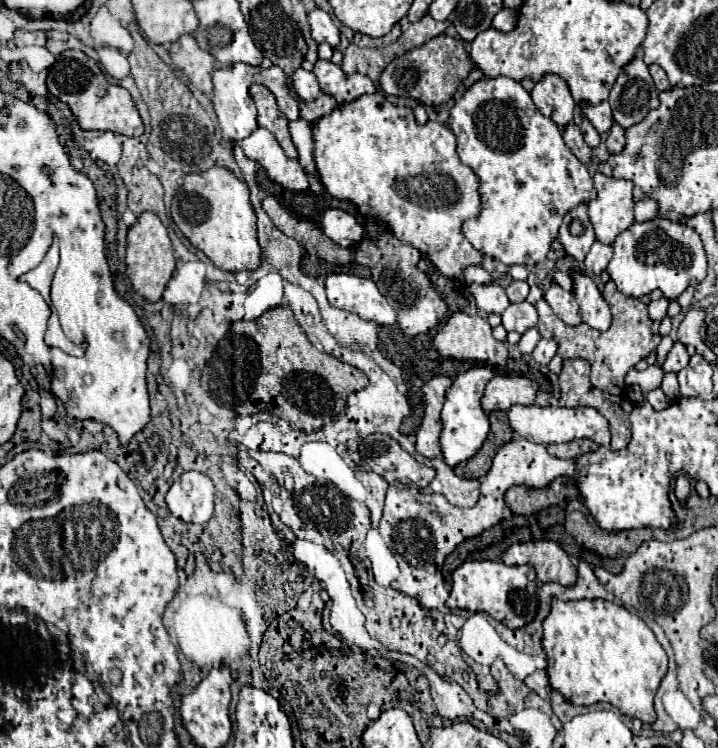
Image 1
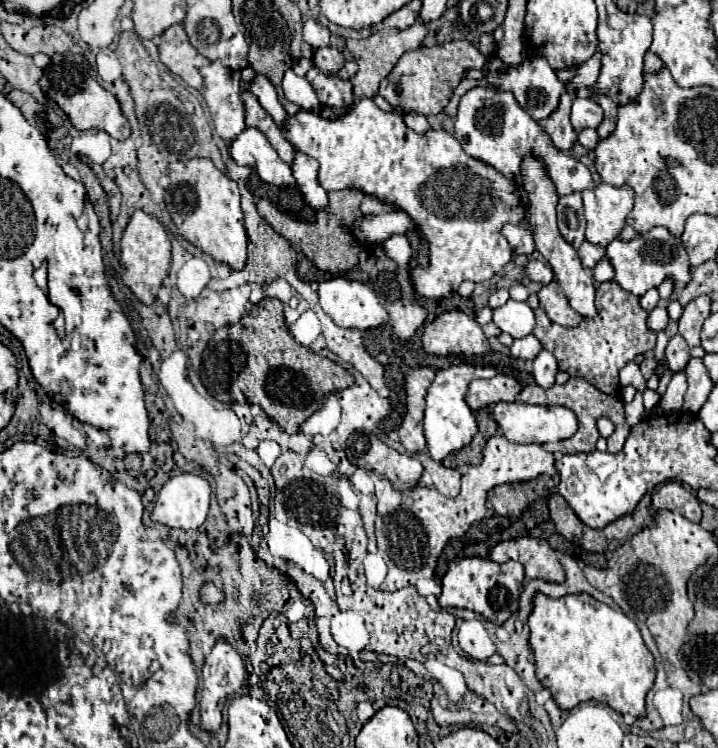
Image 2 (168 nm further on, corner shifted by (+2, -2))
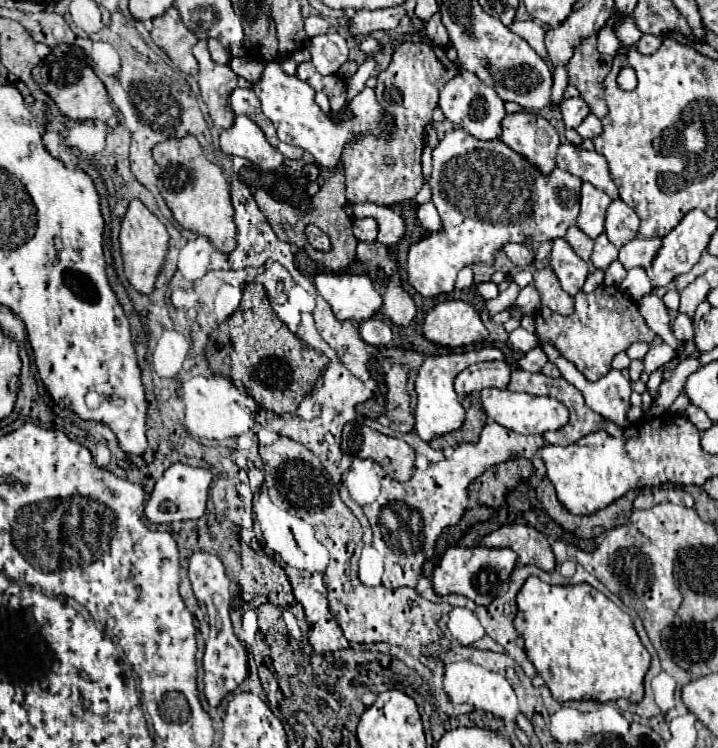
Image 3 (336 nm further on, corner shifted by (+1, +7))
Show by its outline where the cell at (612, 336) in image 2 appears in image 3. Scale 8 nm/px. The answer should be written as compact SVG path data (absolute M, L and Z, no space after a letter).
M599 285L591 293L579 291L575 295L575 311L567 317L553 313L549 307L541 307L535 313L537 333L543 341L551 341L565 359L569 359L589 381L597 381L611 369L611 359L625 351L635 341L651 343L655 333L647 327L639 315L637 305L617 287Z

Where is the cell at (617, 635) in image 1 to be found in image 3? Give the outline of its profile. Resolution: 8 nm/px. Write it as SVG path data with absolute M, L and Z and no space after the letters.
M529 577L517 593L517 613L513 619L517 633L525 641L525 651L545 685L557 701L615 701L619 697L639 703L643 699L643 677L651 657L637 637L631 617L601 591L587 583L579 585L547 585L539 577Z

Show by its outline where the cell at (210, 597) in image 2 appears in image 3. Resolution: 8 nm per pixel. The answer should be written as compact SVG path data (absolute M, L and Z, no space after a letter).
M195 551L189 557L189 579L193 585L193 593L197 599L205 601L207 611L209 611L209 625L211 633L205 645L205 655L203 655L203 669L205 669L205 697L211 707L217 707L223 697L231 691L235 691L241 681L247 677L247 651L239 643L239 639L233 633L231 619L229 619L229 577L225 575L225 567L219 561L217 555L205 553L205 551Z

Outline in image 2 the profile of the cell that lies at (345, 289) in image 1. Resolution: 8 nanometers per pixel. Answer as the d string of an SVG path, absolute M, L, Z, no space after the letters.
M334 276L330 280L320 282L318 296L320 296L322 310L326 314L330 314L330 318L334 318L334 322L338 322L338 326L342 326L342 328L366 330L366 328L376 328L376 326L388 322L388 314L382 308L382 304L378 302L376 294L362 282L348 280L344 276Z

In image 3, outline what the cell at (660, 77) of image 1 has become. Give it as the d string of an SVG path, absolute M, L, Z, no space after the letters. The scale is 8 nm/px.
M643 35L643 37L637 41L637 49L639 49L639 53L643 53L643 55L655 53L655 51L659 49L661 41L663 41L663 37L659 37L659 35Z

